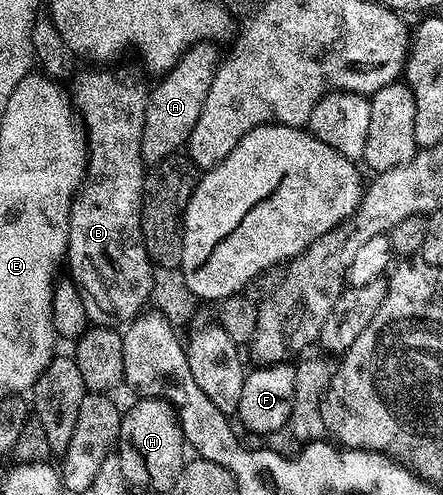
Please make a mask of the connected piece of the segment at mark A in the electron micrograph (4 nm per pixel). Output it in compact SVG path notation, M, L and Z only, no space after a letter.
M213 42L197 43L178 58L171 71L165 72L162 79L146 97L144 113L144 133L140 137L140 153L143 164L158 163L164 157L181 152L190 142L192 125L204 109L204 97L212 89L212 77L218 71L220 54Z

